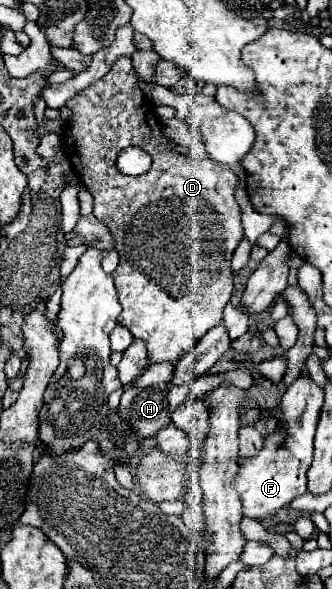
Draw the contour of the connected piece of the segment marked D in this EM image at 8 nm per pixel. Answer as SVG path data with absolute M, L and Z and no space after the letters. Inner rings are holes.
M120 57L102 79L98 79L90 87L82 89L82 93L78 93L78 97L70 99L66 103L66 107L72 111L72 117L70 117L70 121L68 121L66 129L64 129L64 145L68 149L68 159L70 159L72 167L74 167L74 171L80 175L80 181L84 183L84 187L94 197L94 217L98 217L110 229L110 233L114 233L114 249L120 255L120 263L118 263L116 271L112 273L112 279L114 279L114 285L116 285L116 291L118 291L118 299L120 299L120 305L122 305L122 313L118 317L118 325L126 327L136 339L146 343L146 351L148 351L150 363L162 363L162 361L176 363L184 353L188 353L206 335L208 329L212 329L214 325L218 325L222 321L224 307L230 301L230 295L232 295L232 265L230 265L230 259L232 259L232 253L234 253L236 245L244 237L244 229L242 229L242 223L240 223L240 207L238 207L238 203L234 199L234 187L236 187L238 179L236 179L234 173L230 173L230 169L218 165L216 161L210 161L204 145L186 147L186 151L184 151L178 143L174 143L174 141L170 141L168 137L162 135L160 121L156 119L156 113L154 113L152 105L146 101L144 93L138 87L138 79L134 75L134 67L132 67L132 59L130 57ZM130 145L140 147L140 149L144 149L146 153L152 155L152 169L146 175L128 177L128 175L124 175L124 173L120 173L116 169L118 153L122 149L130 147Z

